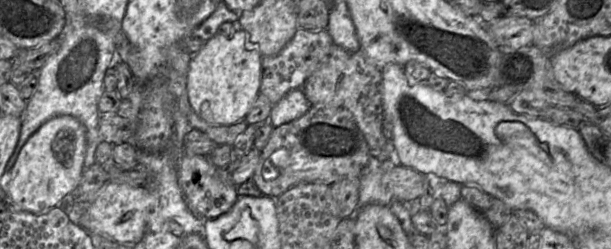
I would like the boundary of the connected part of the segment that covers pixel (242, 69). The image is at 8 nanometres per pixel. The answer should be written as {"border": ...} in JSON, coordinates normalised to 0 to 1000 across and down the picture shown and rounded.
{"border":[[[401,124],[381,141],[354,137],[327,209],[314,233],[306,305],[309,414],[331,482],[350,502],[381,502],[401,478],[412,430],[427,337],[427,217],[414,181]]]}

